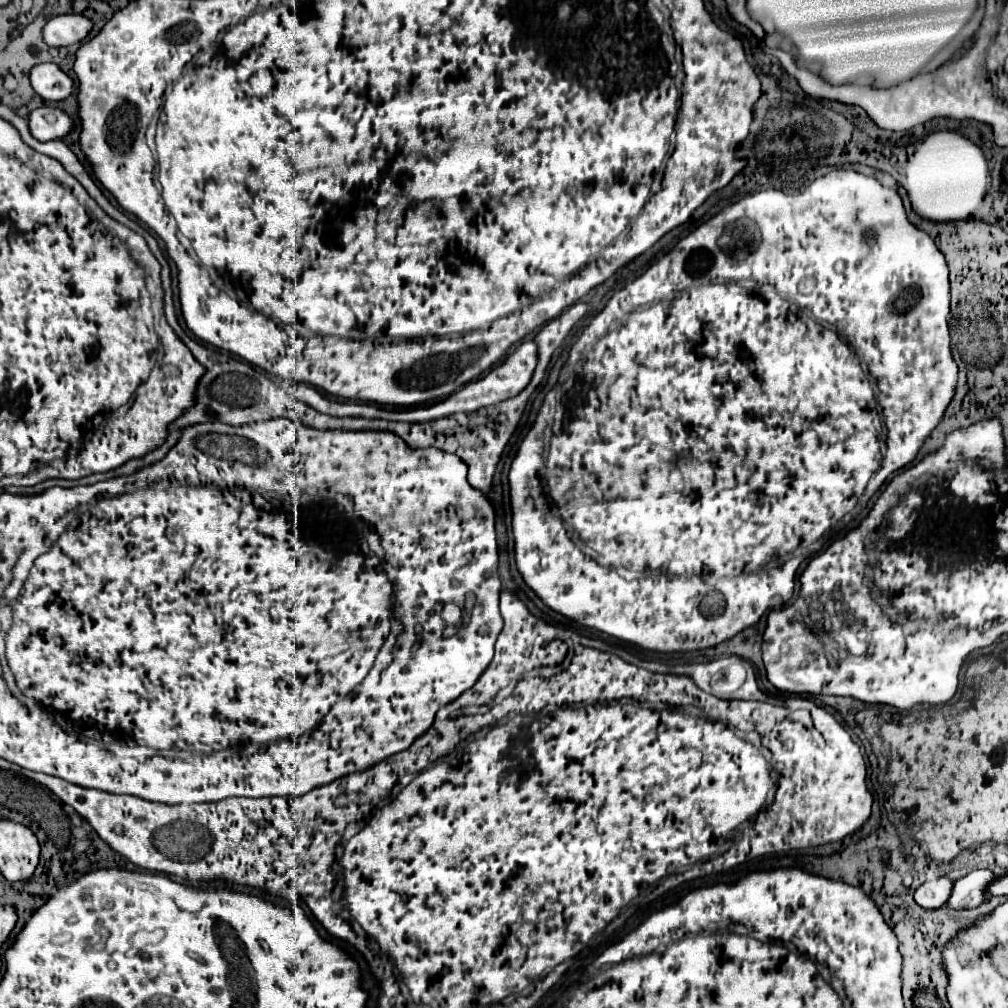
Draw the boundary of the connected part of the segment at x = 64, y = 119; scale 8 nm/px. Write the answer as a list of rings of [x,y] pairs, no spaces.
[[[39,107],[27,115],[29,131],[39,141],[51,141],[67,135],[73,127],[73,121],[55,107]]]

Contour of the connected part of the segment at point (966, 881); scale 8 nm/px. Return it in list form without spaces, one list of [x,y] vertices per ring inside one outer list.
[[[973,869],[971,873],[955,879],[955,889],[951,889],[949,907],[965,909],[975,907],[983,901],[983,885],[993,879],[993,873],[987,869]]]

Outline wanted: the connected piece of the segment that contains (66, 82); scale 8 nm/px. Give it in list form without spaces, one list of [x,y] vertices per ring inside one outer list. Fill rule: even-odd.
[[[39,63],[29,71],[31,87],[47,101],[63,101],[73,91],[73,79],[55,63]]]

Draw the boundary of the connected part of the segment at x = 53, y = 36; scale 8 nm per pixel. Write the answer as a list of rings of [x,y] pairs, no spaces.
[[[57,15],[43,27],[43,41],[49,47],[79,43],[91,31],[91,21],[83,15]]]

